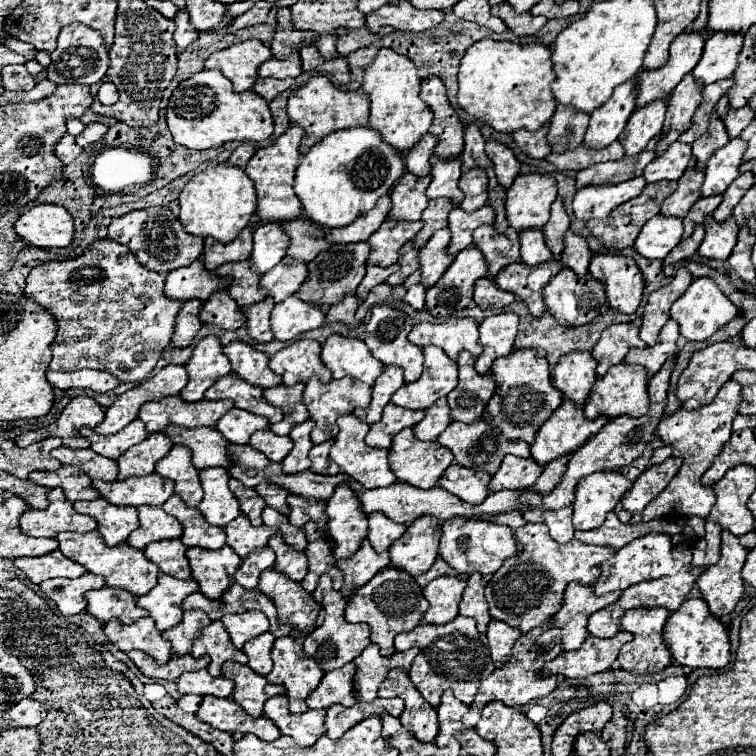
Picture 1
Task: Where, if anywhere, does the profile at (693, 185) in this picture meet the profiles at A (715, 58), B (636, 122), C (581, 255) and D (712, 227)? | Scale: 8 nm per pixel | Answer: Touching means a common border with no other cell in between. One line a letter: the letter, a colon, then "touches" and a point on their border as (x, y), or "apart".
A: apart
B: apart
C: apart
D: apart

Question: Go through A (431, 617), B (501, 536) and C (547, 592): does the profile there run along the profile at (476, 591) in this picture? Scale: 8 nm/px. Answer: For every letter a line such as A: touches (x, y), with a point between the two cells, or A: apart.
A: touches (462, 594)
B: touches (479, 574)
C: touches (486, 601)

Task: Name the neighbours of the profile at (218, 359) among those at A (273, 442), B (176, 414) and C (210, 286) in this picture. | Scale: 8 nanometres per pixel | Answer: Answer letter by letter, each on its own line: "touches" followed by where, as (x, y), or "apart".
A: apart
B: touches (189, 402)
C: apart

